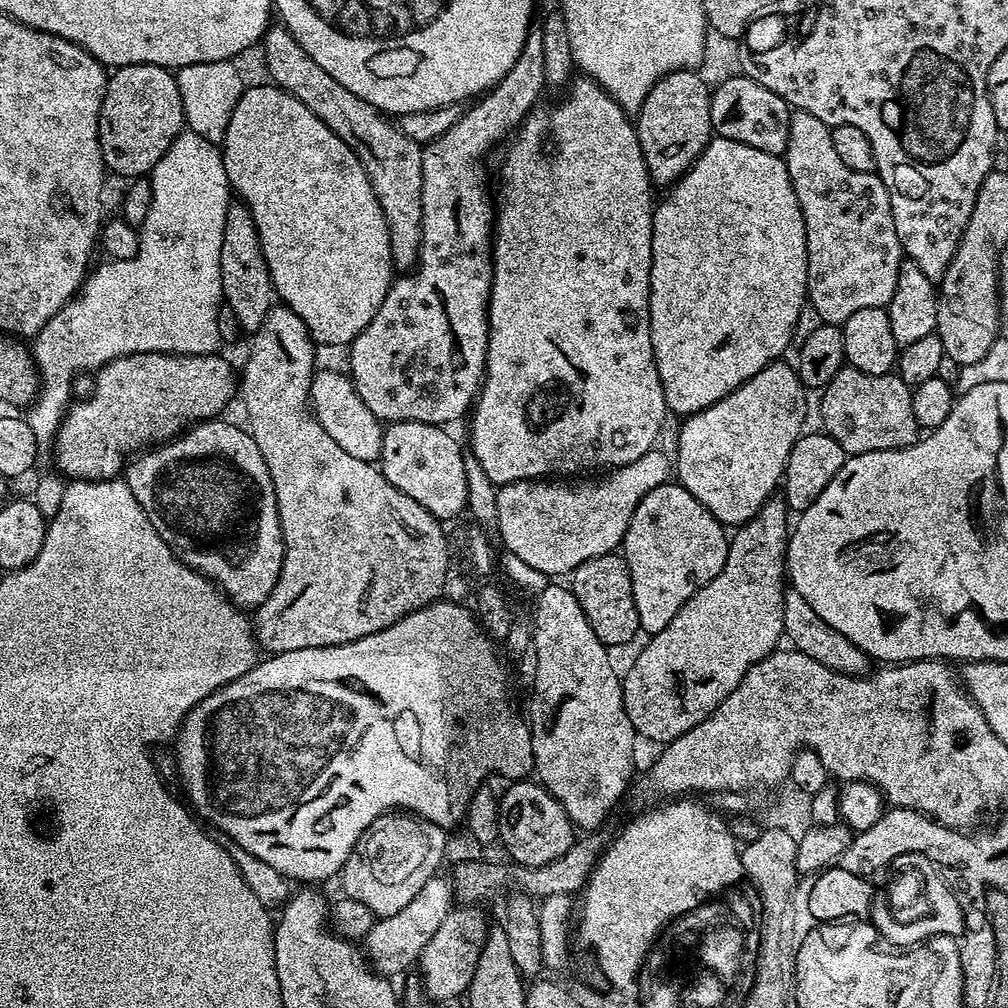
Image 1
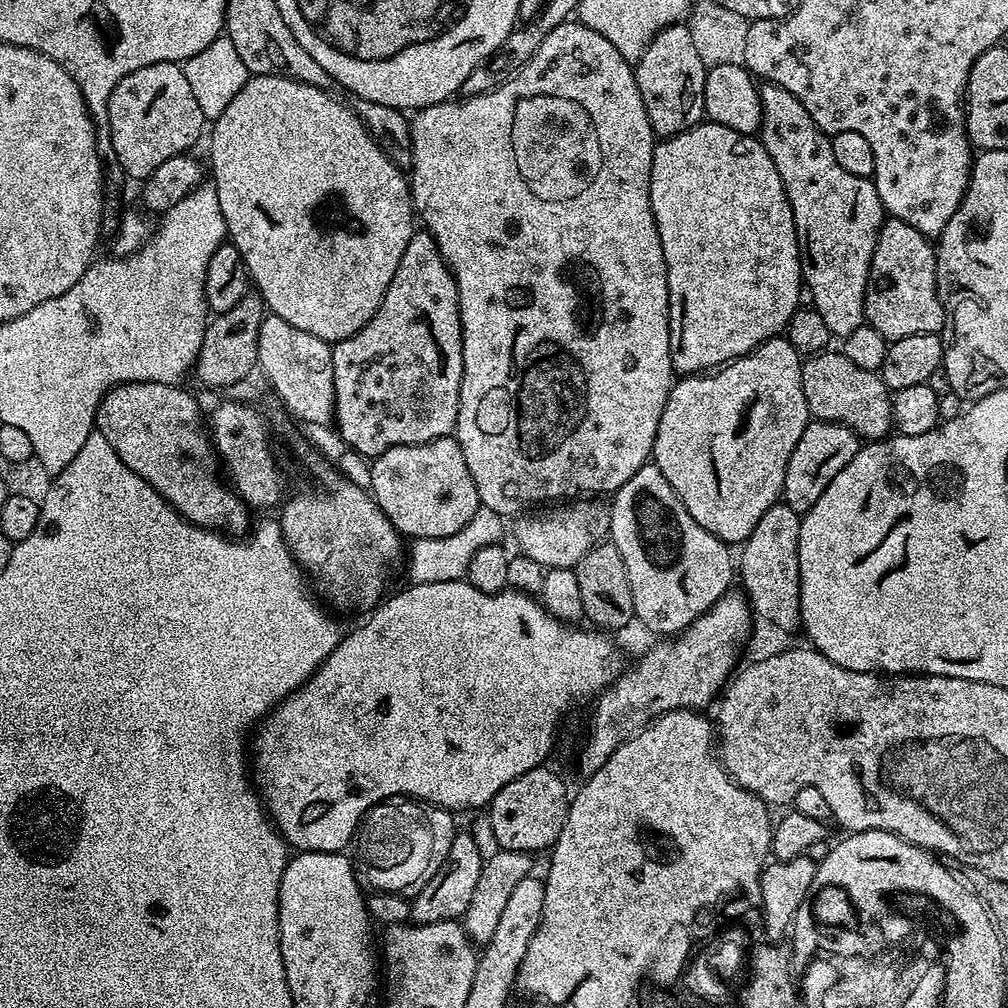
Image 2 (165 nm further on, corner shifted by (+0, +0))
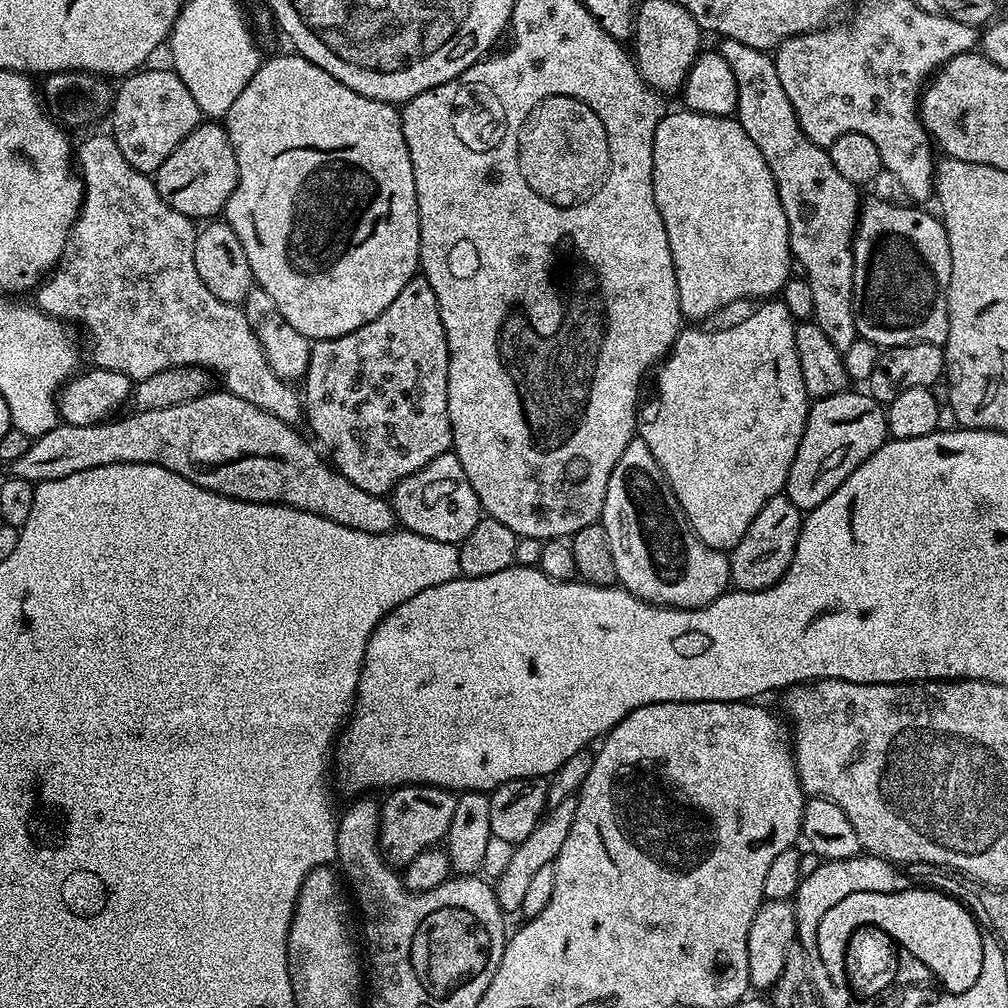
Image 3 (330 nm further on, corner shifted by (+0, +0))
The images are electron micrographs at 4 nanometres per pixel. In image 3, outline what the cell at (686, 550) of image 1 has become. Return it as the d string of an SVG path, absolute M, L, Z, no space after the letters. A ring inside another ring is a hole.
M633 438L629 442L626 450L622 450L622 458L618 458L618 466L614 466L610 474L602 523L610 538L610 551L614 553L614 570L619 587L639 600L665 608L704 608L729 591L729 557L706 546L696 537L664 477L664 471L658 466L654 454L650 454L650 446L646 446L642 439Z

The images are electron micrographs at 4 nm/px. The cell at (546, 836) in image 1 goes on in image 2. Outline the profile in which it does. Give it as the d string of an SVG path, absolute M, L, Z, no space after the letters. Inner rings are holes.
M541 766L514 778L514 782L506 782L502 790L487 805L486 815L490 818L490 826L494 826L494 838L498 838L501 849L505 852L526 852L537 854L543 850L551 849L556 843L558 834L562 834L562 822L566 822L570 788L564 785L564 780L556 772L551 772L548 766Z

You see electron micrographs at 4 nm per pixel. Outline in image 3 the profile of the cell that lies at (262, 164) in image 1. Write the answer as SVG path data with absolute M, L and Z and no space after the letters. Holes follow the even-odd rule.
M272 56L261 63L260 69L246 82L246 90L238 94L234 106L230 106L228 115L223 117L224 129L228 132L228 141L232 144L234 158L238 162L238 182L234 194L226 202L223 219L238 234L242 247L246 250L250 262L255 287L266 290L274 298L274 306L298 330L298 334L307 336L309 341L333 340L342 334L350 334L378 318L394 298L402 291L402 286L417 275L420 266L420 223L418 222L418 194L414 190L414 166L410 162L410 150L402 134L402 122L397 105L387 104L374 98L366 98L350 86L342 86L338 78L326 74L314 62L305 56Z

